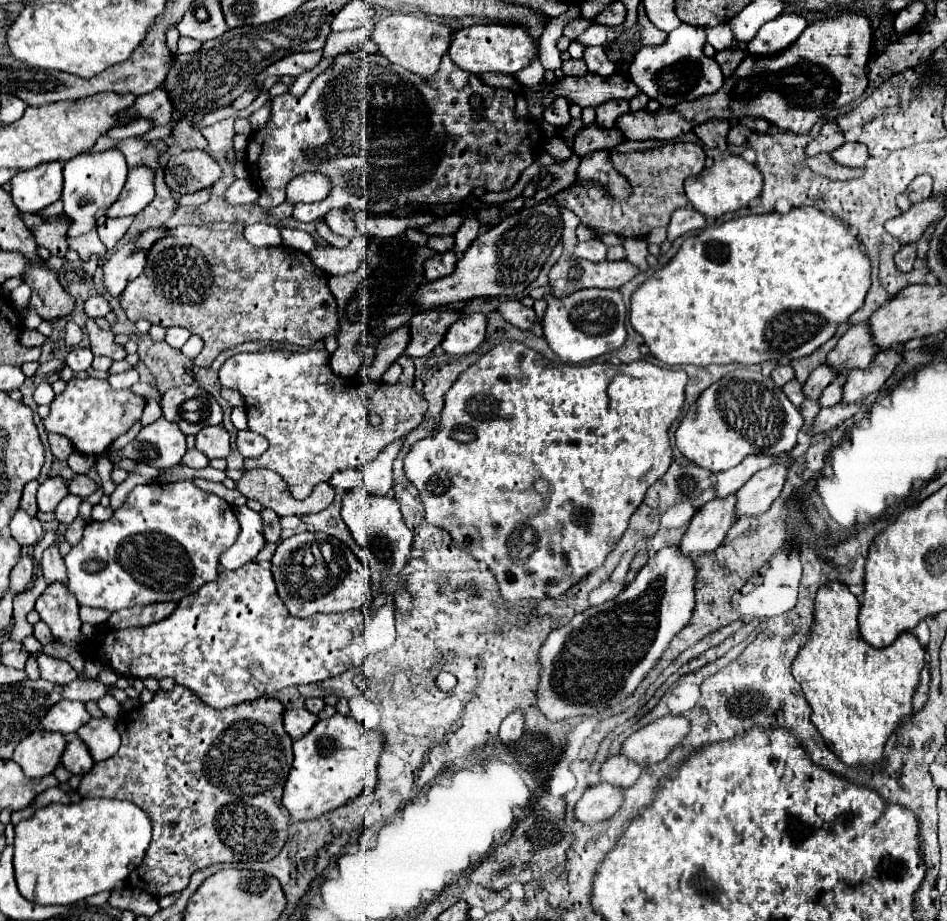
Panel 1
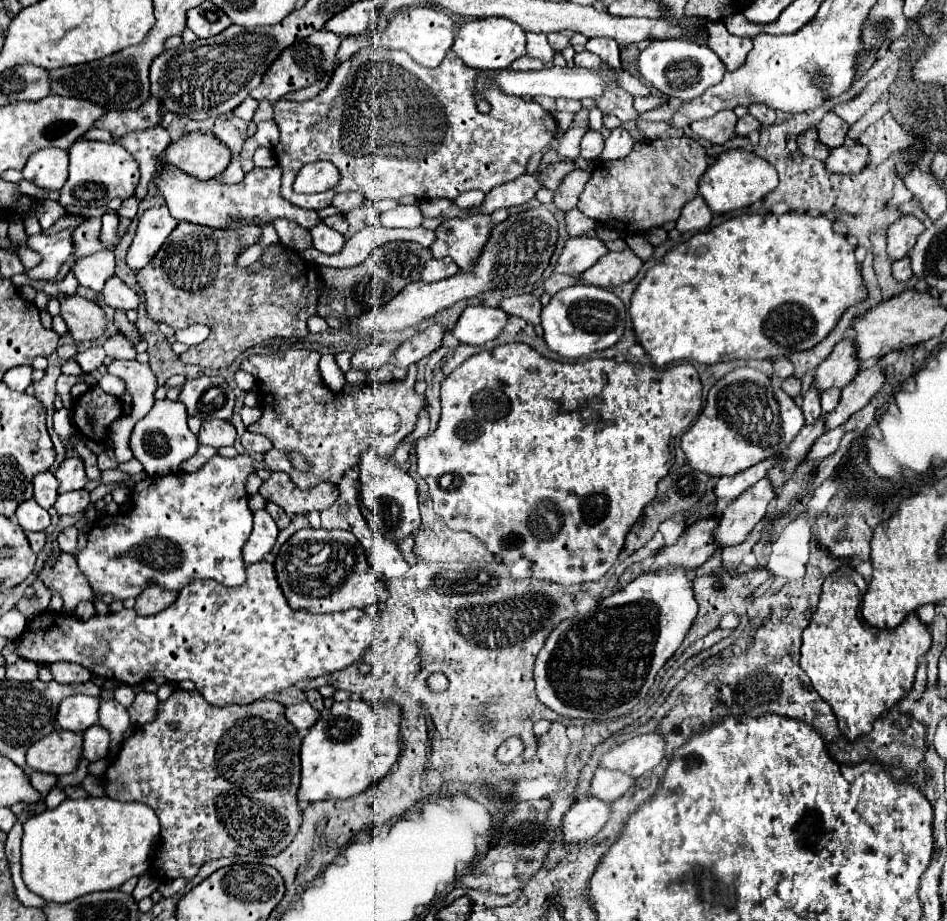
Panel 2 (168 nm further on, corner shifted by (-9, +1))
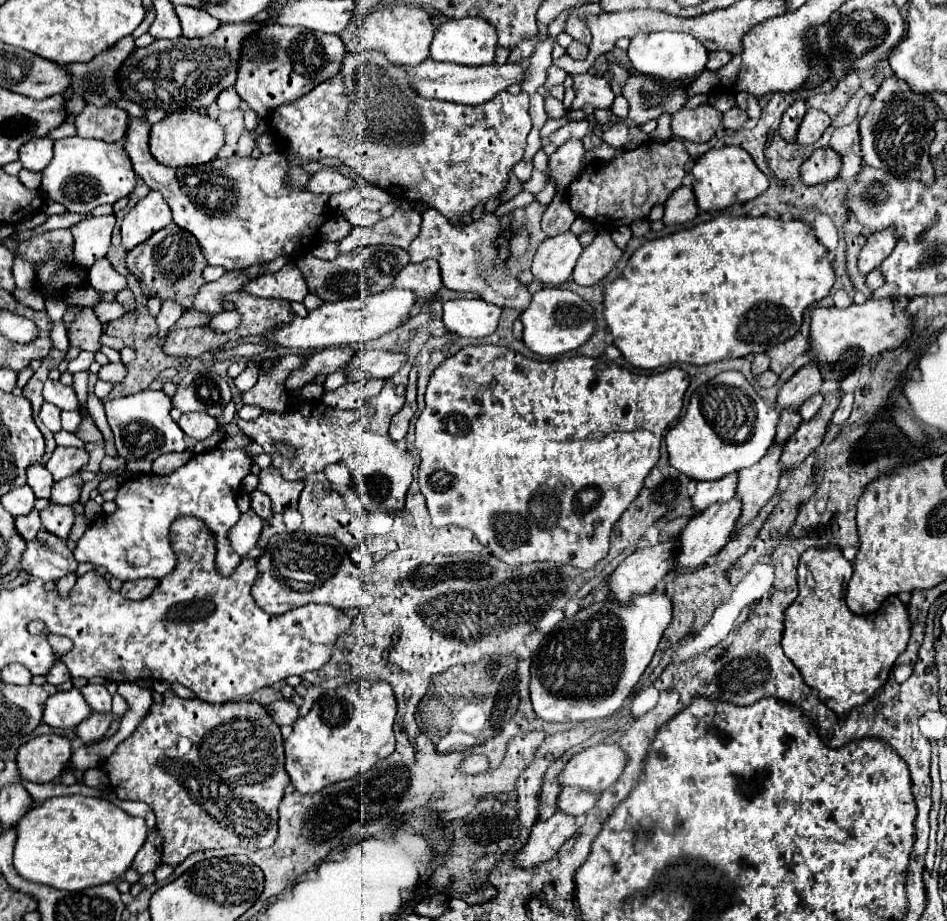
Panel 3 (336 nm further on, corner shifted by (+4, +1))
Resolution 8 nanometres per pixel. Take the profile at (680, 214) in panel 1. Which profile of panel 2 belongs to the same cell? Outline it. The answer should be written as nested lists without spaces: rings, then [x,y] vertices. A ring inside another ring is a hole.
[[[697,196],[683,206],[681,218],[677,220],[677,230],[679,232],[697,232],[697,230],[707,228],[709,222],[711,222],[711,210],[705,204],[705,200],[701,196]]]

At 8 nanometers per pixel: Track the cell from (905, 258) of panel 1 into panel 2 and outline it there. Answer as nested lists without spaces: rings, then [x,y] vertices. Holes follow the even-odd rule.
[[[903,258],[903,260],[893,262],[891,270],[893,270],[893,278],[899,280],[899,282],[905,282],[905,280],[909,280],[913,276],[911,266],[909,266],[909,258]]]

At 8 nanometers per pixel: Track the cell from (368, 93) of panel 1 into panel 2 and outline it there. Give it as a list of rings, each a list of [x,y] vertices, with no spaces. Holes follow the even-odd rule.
[[[359,50],[353,54],[351,72],[325,118],[317,118],[317,106],[311,102],[279,100],[273,104],[275,122],[281,130],[281,140],[273,148],[273,154],[283,168],[283,198],[307,210],[321,210],[331,204],[335,194],[351,190],[363,192],[373,202],[381,198],[399,200],[401,196],[415,196],[421,200],[453,200],[461,192],[481,190],[487,194],[495,186],[519,178],[525,174],[529,158],[543,152],[543,148],[553,140],[557,132],[555,118],[535,100],[523,102],[523,98],[503,94],[495,88],[483,94],[483,98],[493,106],[491,112],[479,114],[473,96],[476,78],[477,70],[465,66],[451,50],[437,68],[423,68],[415,64],[403,50]],[[311,160],[333,162],[341,174],[339,184],[323,194],[297,194],[293,190],[293,180],[301,166]]]

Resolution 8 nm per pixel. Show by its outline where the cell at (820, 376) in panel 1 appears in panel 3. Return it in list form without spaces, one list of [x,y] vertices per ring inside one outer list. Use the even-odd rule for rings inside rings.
[[[780,410],[780,424],[778,424],[776,442],[786,442],[800,424],[802,424],[802,416],[798,410]]]

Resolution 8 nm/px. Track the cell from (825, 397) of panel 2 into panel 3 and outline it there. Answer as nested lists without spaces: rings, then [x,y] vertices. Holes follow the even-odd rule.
[[[814,394],[812,398],[808,398],[808,400],[800,406],[800,414],[802,414],[802,420],[804,420],[804,422],[808,422],[808,420],[818,412],[822,400],[824,400],[822,394]]]

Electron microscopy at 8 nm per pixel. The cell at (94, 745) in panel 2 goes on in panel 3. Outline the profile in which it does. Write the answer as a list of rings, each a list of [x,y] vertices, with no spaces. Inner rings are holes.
[[[90,714],[84,722],[80,722],[74,728],[74,732],[84,744],[92,744],[92,742],[98,742],[104,738],[110,722],[112,722],[112,718],[108,718],[108,714]]]

